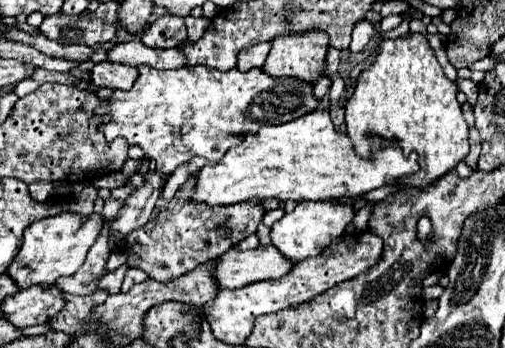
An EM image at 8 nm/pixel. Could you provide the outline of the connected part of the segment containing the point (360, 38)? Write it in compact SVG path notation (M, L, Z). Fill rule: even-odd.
M363 19L356 23L352 31L350 50L354 53L364 51L374 33L374 26L368 20Z

